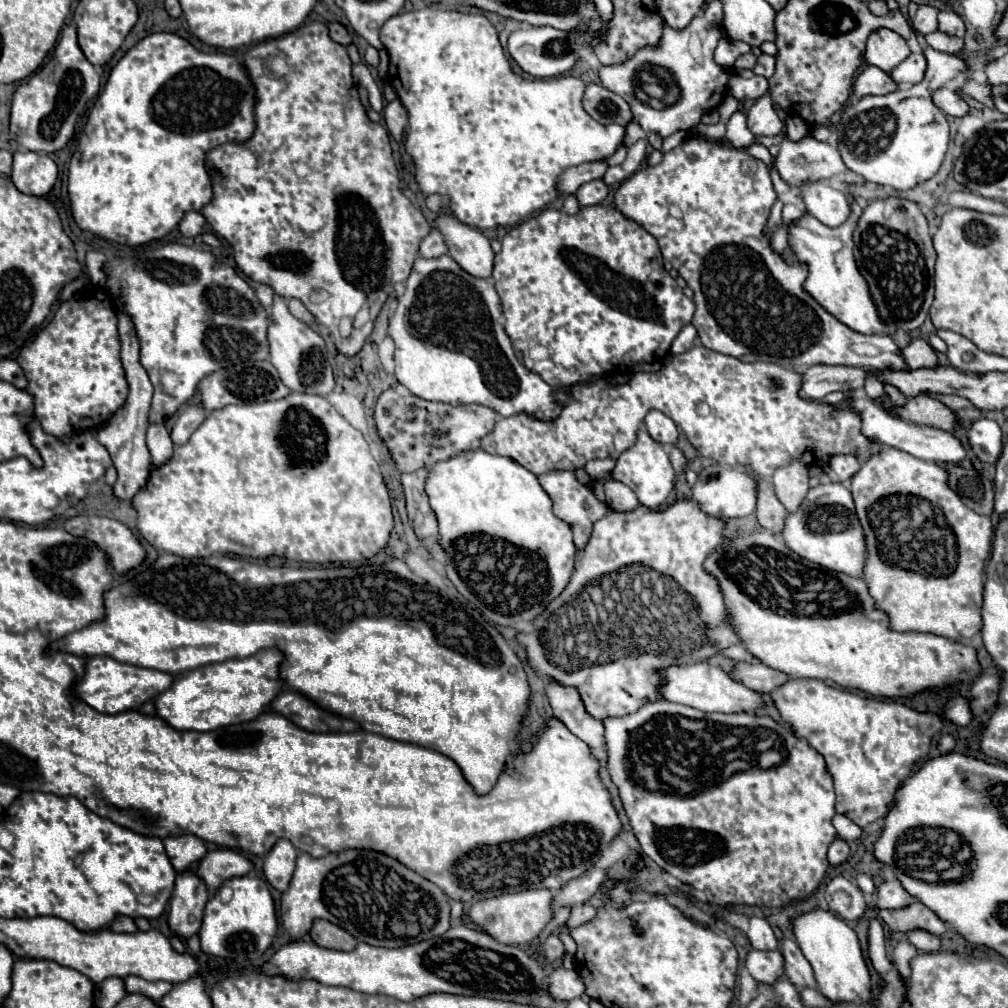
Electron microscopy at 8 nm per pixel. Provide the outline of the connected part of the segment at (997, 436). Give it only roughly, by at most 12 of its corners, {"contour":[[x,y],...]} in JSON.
{"contour":[[978,418],[966,430],[974,454],[994,464],[1002,452],[1002,430]]}

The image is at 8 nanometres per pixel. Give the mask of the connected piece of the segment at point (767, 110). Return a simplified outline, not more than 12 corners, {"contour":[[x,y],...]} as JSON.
{"contour":[[768,94],[746,112],[754,136],[776,136],[784,122]]}

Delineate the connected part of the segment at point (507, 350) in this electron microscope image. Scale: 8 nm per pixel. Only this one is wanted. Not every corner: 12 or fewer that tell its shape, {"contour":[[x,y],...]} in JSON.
{"contour":[[416,258],[390,320],[412,394],[556,420],[492,280]]}

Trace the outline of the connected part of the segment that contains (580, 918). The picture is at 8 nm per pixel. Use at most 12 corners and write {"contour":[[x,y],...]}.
{"contour":[[576,904],[572,908],[566,928],[592,920],[596,908],[590,904]]}

